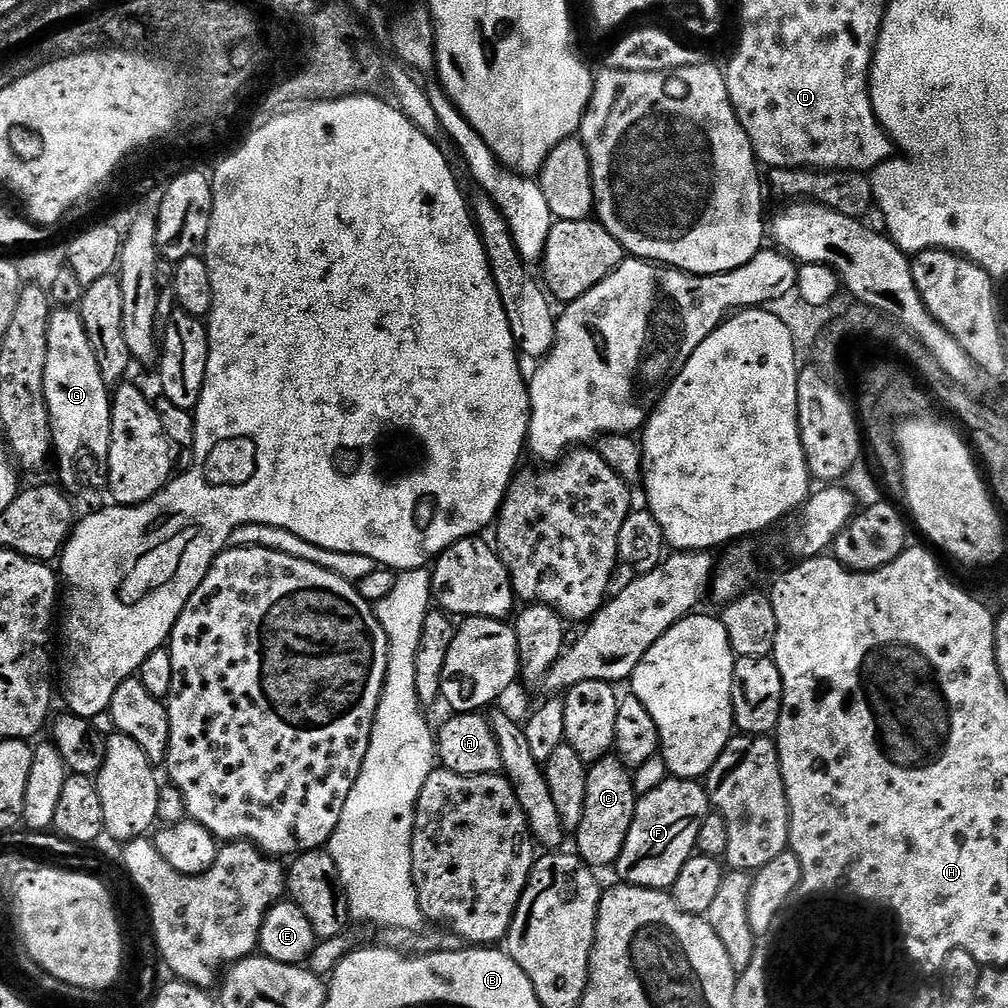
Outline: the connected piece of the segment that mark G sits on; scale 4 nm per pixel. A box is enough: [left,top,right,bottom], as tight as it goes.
[44,307,112,493]

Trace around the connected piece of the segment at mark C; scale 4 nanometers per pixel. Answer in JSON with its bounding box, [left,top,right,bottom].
[575,754,638,870]

